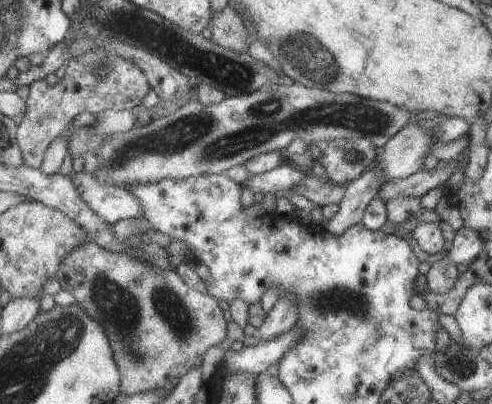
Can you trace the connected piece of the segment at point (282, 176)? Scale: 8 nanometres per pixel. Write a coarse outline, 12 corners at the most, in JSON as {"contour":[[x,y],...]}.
{"contour":[[284,160],[263,174],[238,182],[241,189],[263,195],[286,191],[304,178]]}

